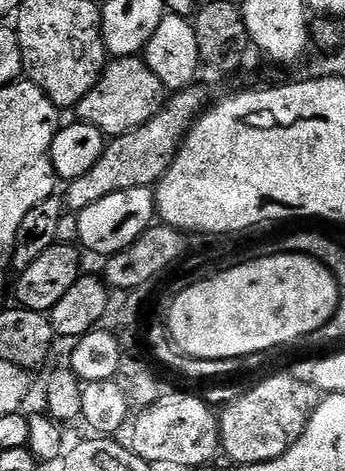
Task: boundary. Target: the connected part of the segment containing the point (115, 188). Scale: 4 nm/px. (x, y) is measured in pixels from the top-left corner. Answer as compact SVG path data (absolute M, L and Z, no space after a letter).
M193 85L175 92L171 96L172 100L169 103L167 100L150 121L146 121L141 127L135 127L125 135L115 136L105 146L102 157L98 157L97 163L94 164L94 169L67 184L68 207L72 213L78 213L86 209L86 205L94 205L94 201L102 201L102 197L118 193L122 189L155 188L175 161L180 145L188 134L188 128L196 122L209 102L207 89L200 86Z

